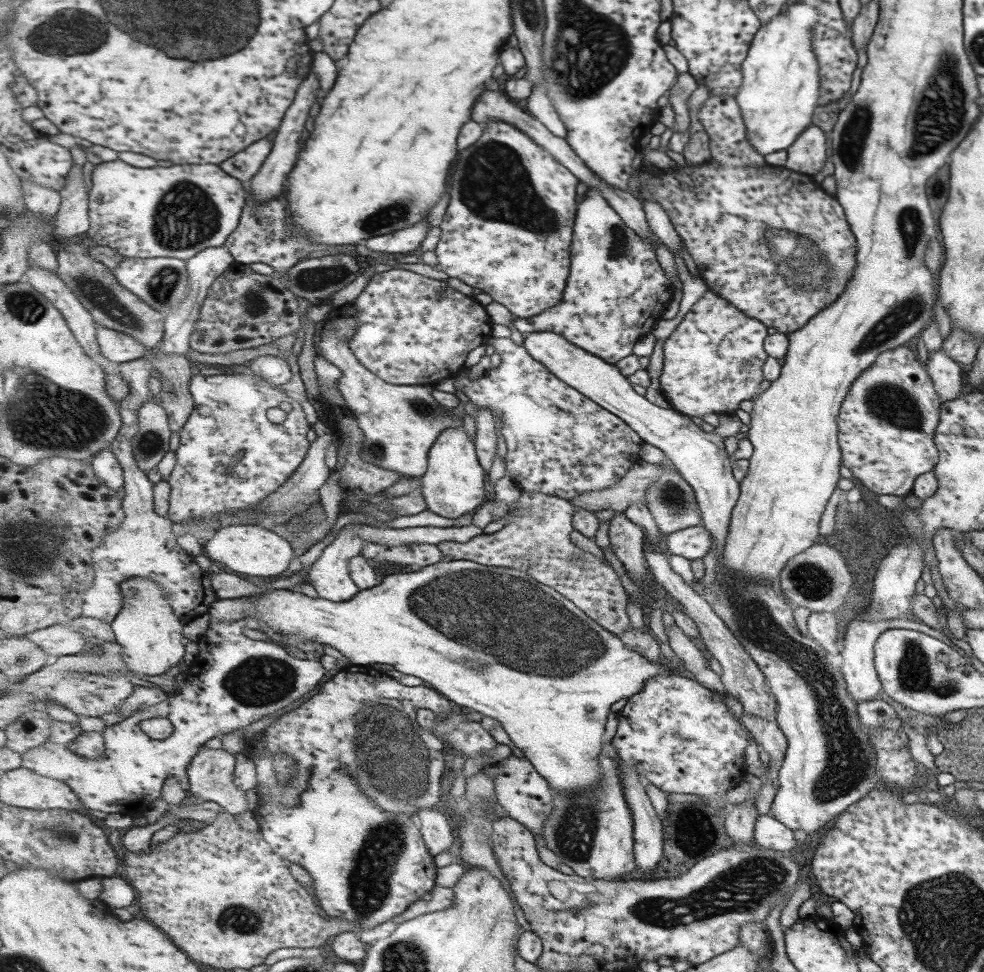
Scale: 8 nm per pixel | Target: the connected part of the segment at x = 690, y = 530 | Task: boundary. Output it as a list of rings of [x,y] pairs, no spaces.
[[[695,525],[663,535],[663,543],[663,550],[668,555],[695,560],[707,554],[711,546],[711,535],[706,528]]]

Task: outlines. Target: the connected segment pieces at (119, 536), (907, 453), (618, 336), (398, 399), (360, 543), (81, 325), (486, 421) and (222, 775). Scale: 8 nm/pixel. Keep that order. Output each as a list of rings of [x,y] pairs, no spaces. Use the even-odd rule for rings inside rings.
[[[141,357],[129,362],[119,363],[119,374],[130,384],[130,393],[121,401],[121,413],[124,420],[123,428],[117,439],[114,440],[110,448],[114,452],[121,466],[125,469],[125,496],[123,501],[123,510],[126,512],[125,520],[121,528],[113,531],[113,534],[104,538],[104,543],[98,546],[93,555],[94,569],[96,570],[95,584],[85,593],[84,605],[82,606],[82,616],[98,618],[102,621],[112,623],[124,607],[124,594],[122,591],[122,582],[133,577],[143,577],[154,580],[156,583],[165,587],[167,600],[171,602],[173,610],[177,616],[183,616],[188,612],[196,610],[206,610],[217,601],[218,594],[212,585],[212,578],[208,572],[202,570],[199,564],[193,561],[193,555],[187,554],[179,542],[177,542],[175,523],[165,516],[157,514],[154,509],[154,486],[155,481],[149,480],[146,472],[139,468],[132,440],[140,432],[139,411],[142,406],[153,398],[151,388],[149,388],[149,378],[156,376],[157,370],[149,357]]]
[[[899,346],[899,348],[893,348],[881,352],[878,355],[876,361],[867,368],[867,372],[863,372],[863,376],[859,376],[859,380],[855,380],[855,388],[851,388],[851,396],[847,396],[847,400],[843,399],[843,412],[839,413],[839,444],[843,444],[843,466],[848,468],[853,477],[868,488],[875,495],[889,495],[900,496],[901,494],[909,494],[913,491],[914,480],[919,475],[925,475],[927,470],[931,470],[933,466],[937,466],[938,462],[938,449],[935,445],[934,431],[937,430],[939,420],[940,399],[934,389],[934,384],[931,382],[930,375],[925,372],[923,364],[915,360],[915,354],[909,350]]]
[[[589,188],[585,198],[575,220],[571,275],[561,304],[531,318],[513,317],[512,324],[524,335],[541,331],[556,332],[571,344],[616,365],[633,354],[633,345],[637,340],[651,333],[651,326],[661,319],[667,308],[671,308],[671,296],[675,296],[675,292],[669,290],[672,282],[665,277],[647,238],[629,228],[607,197],[597,189]]]
[[[330,321],[316,322],[313,348],[342,373],[337,387],[356,414],[356,420],[366,436],[362,448],[363,459],[404,476],[422,478],[428,472],[430,450],[435,441],[448,428],[463,426],[463,415],[453,415],[451,408],[443,406],[434,397],[431,385],[387,384],[386,380],[363,365],[347,342],[335,333],[336,328]]]
[[[359,523],[348,524],[347,530],[341,530],[332,543],[327,546],[322,554],[309,568],[310,584],[317,590],[319,596],[333,601],[351,600],[361,590],[350,574],[349,560],[362,555],[364,544],[366,543],[361,536],[357,535]]]
[[[29,264],[29,271],[25,273],[24,280],[32,282],[39,292],[42,292],[66,317],[66,321],[78,338],[83,349],[90,357],[98,361],[104,368],[107,376],[113,374],[109,367],[109,359],[103,354],[99,340],[97,340],[98,326],[95,317],[79,300],[75,292],[59,276],[47,269],[35,269]]]
[[[480,408],[476,418],[476,448],[483,468],[489,473],[497,456],[497,430],[495,430],[495,415],[488,408]]]
[[[203,746],[188,768],[188,775],[191,776],[190,799],[194,801],[207,800],[219,803],[231,814],[243,814],[250,810],[248,791],[235,788],[235,755],[221,749],[207,749]]]

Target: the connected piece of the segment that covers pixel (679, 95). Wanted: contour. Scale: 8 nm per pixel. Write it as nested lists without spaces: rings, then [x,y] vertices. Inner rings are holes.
[[[679,73],[678,80],[669,91],[667,101],[674,112],[674,126],[672,134],[689,128],[689,113],[687,113],[686,100],[696,89],[697,82],[687,73]]]

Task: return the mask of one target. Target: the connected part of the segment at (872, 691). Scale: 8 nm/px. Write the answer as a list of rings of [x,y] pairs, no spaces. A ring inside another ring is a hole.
[[[895,618],[895,620],[879,620],[879,622],[867,622],[861,620],[851,620],[845,628],[843,644],[838,648],[842,663],[839,666],[842,676],[845,678],[846,690],[850,694],[851,700],[855,703],[869,702],[879,696],[882,690],[881,682],[878,680],[877,670],[874,668],[874,643],[884,630],[891,628],[910,629],[917,632],[928,633],[938,640],[947,640],[947,644],[952,644],[949,639],[939,630],[935,630],[926,624],[909,621],[906,618]]]

